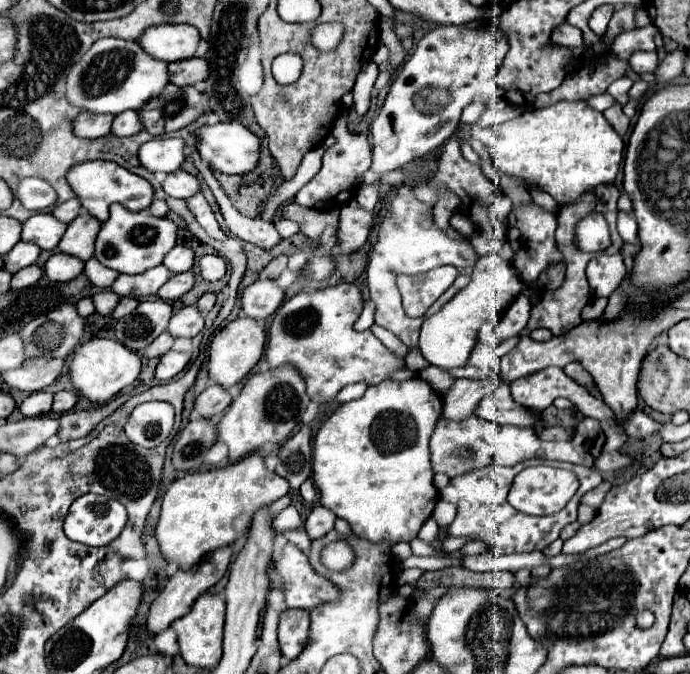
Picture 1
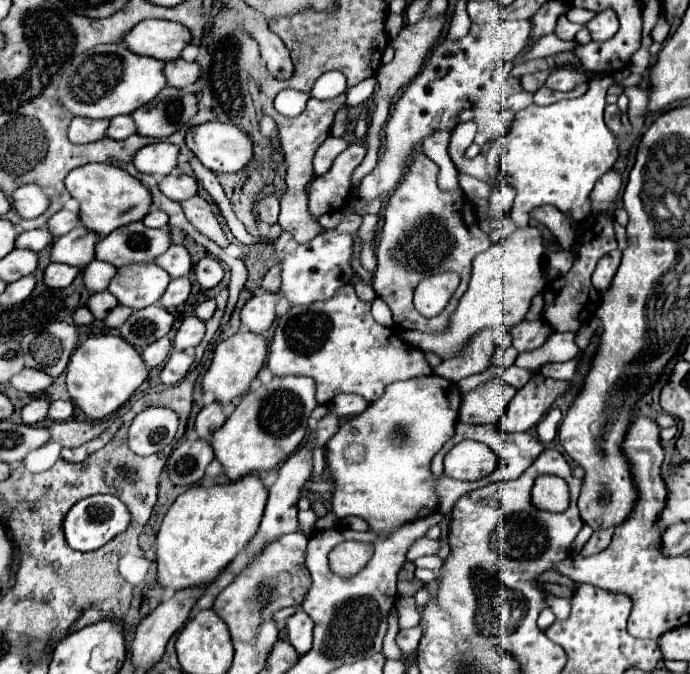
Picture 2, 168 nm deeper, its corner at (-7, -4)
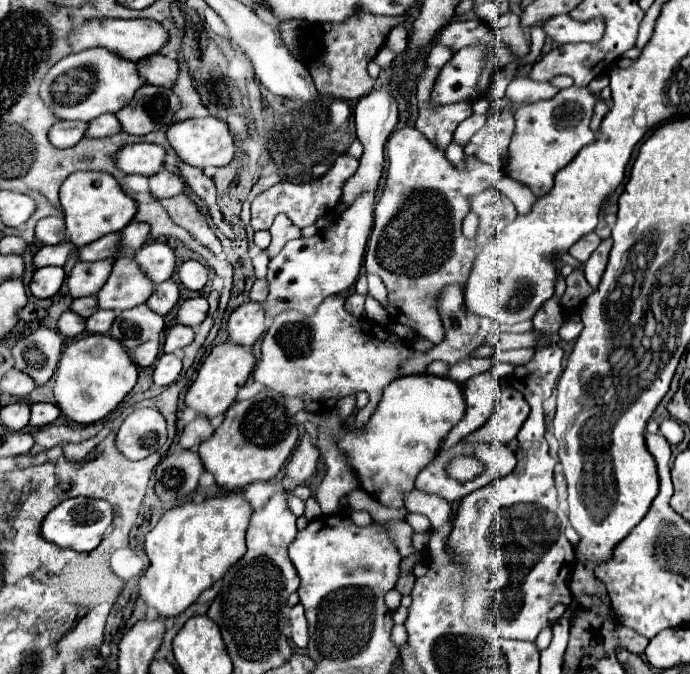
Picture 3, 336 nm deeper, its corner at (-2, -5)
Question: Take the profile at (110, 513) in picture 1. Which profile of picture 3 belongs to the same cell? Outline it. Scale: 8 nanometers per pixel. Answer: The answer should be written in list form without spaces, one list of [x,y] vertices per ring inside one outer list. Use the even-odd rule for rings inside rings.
[[[69,498],[61,502],[57,508],[53,508],[41,526],[41,536],[61,548],[77,550],[77,552],[91,552],[99,546],[105,532],[113,524],[113,508],[107,504],[107,500],[95,500],[95,498]]]

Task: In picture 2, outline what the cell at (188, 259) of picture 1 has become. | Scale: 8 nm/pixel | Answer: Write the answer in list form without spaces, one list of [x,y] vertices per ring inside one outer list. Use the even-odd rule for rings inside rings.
[[[170,245],[168,251],[164,255],[160,255],[160,259],[156,259],[156,265],[162,267],[172,279],[188,275],[192,269],[190,255],[182,245]],[[176,271],[188,271],[188,273],[176,273]]]

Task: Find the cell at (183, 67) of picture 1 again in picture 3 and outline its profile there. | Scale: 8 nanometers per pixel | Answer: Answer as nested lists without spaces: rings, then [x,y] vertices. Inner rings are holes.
[[[155,54],[137,64],[139,64],[139,74],[147,80],[147,84],[171,88],[179,76],[179,62],[171,56]]]

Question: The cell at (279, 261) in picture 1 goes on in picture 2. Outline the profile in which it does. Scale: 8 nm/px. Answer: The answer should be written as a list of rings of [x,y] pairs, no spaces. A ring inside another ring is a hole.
[[[274,265],[266,277],[262,279],[262,285],[260,285],[264,291],[270,291],[270,293],[278,293],[280,289],[280,265]]]

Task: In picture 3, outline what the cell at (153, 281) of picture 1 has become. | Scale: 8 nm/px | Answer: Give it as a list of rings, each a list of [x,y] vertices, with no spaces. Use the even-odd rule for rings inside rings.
[[[123,256],[115,260],[109,280],[97,294],[99,308],[129,310],[145,304],[153,290],[155,284],[147,280],[147,274],[139,268],[133,256]]]

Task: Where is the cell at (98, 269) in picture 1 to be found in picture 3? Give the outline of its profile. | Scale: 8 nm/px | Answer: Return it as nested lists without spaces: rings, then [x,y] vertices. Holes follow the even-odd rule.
[[[99,260],[99,262],[77,262],[67,278],[69,294],[73,298],[95,296],[103,284],[107,282],[113,268],[113,260]]]

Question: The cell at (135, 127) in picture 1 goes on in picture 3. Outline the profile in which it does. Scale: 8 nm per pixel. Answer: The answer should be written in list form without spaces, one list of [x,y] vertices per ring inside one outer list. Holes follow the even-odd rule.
[[[99,116],[99,118],[89,122],[87,136],[91,136],[91,138],[107,138],[107,136],[119,134],[121,130],[123,128],[121,128],[117,116]]]

